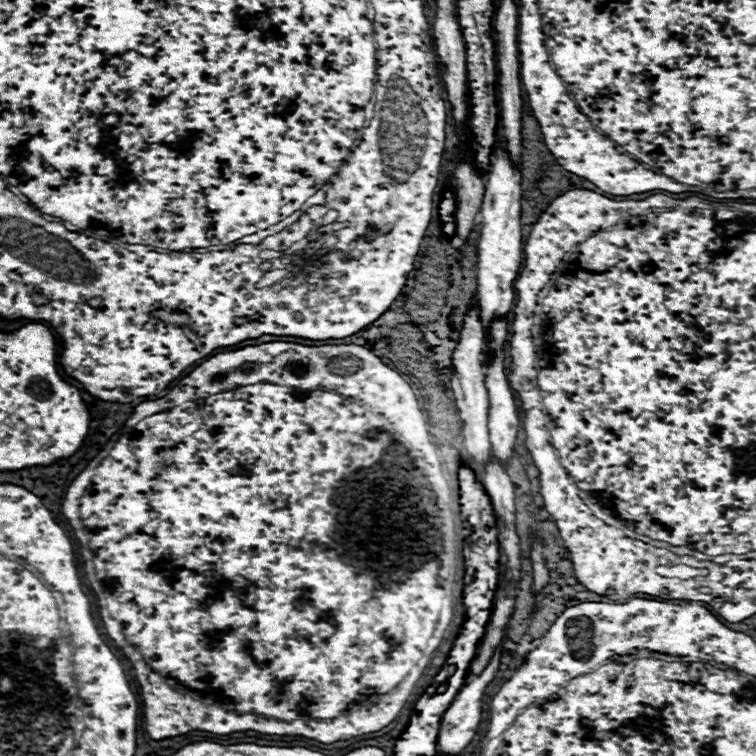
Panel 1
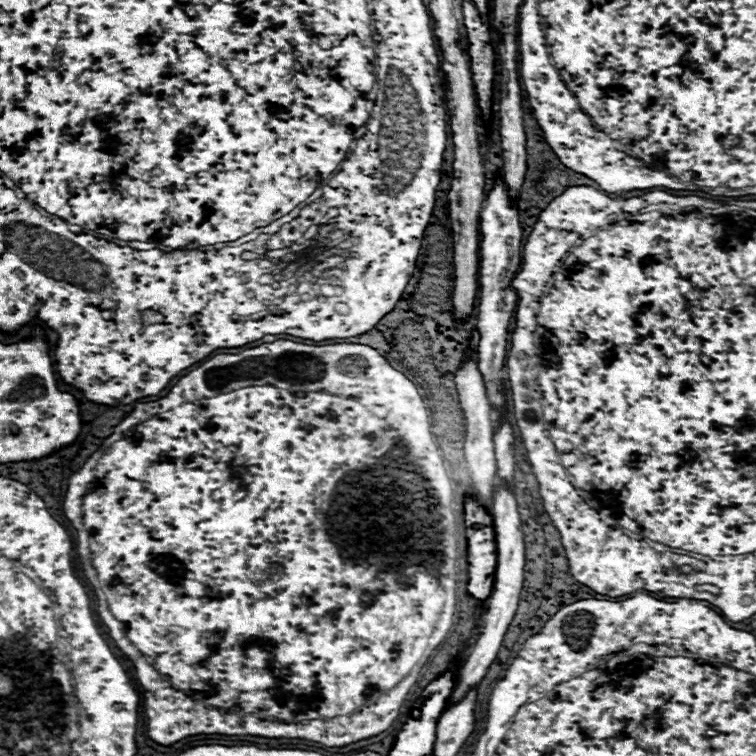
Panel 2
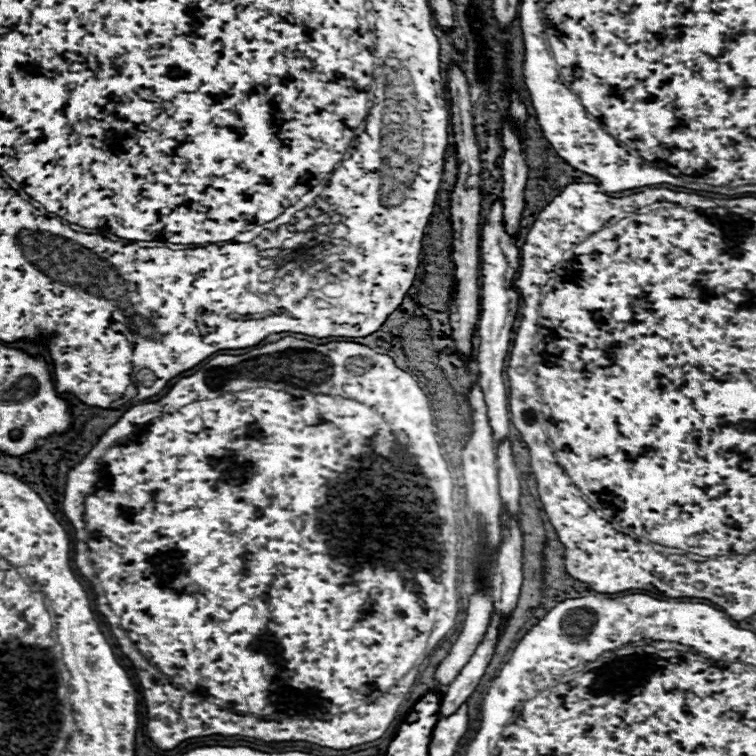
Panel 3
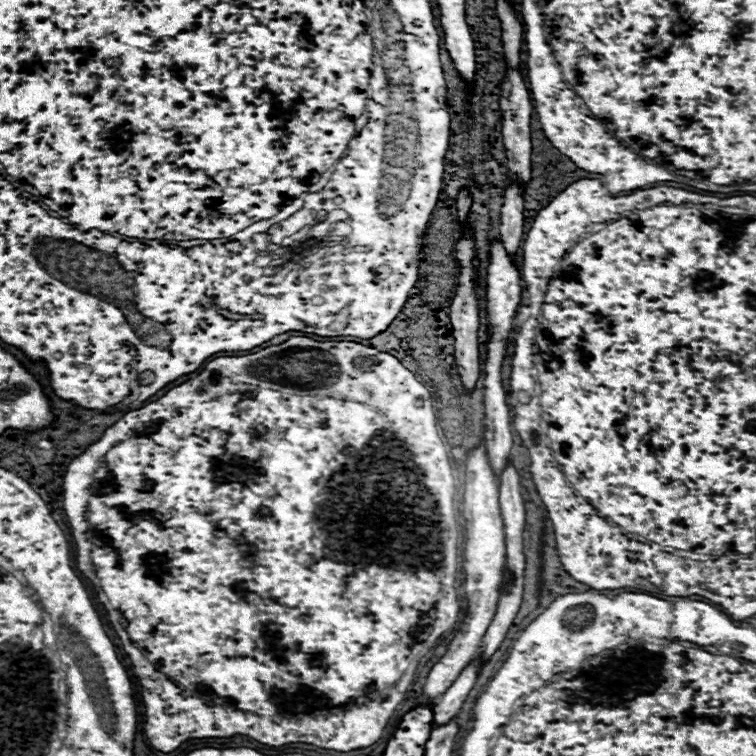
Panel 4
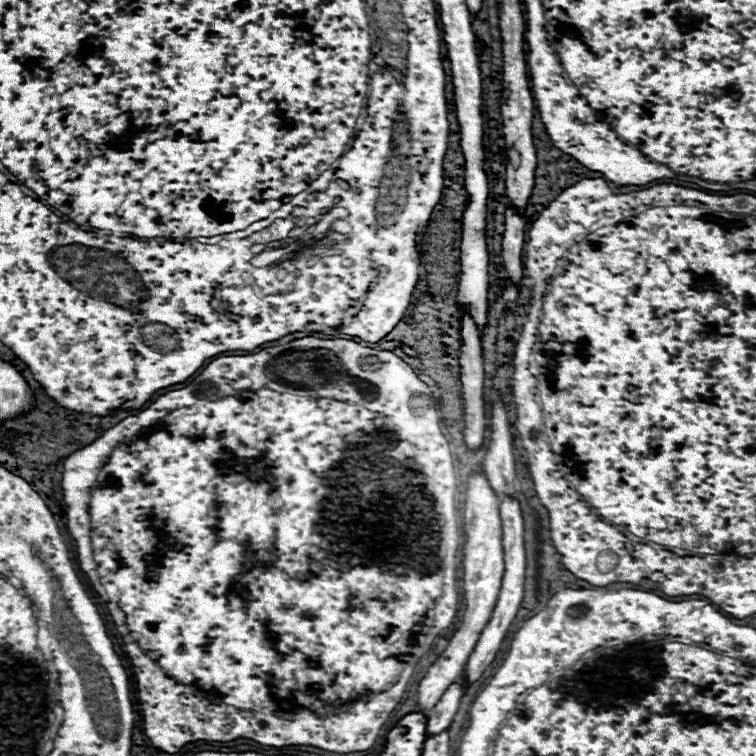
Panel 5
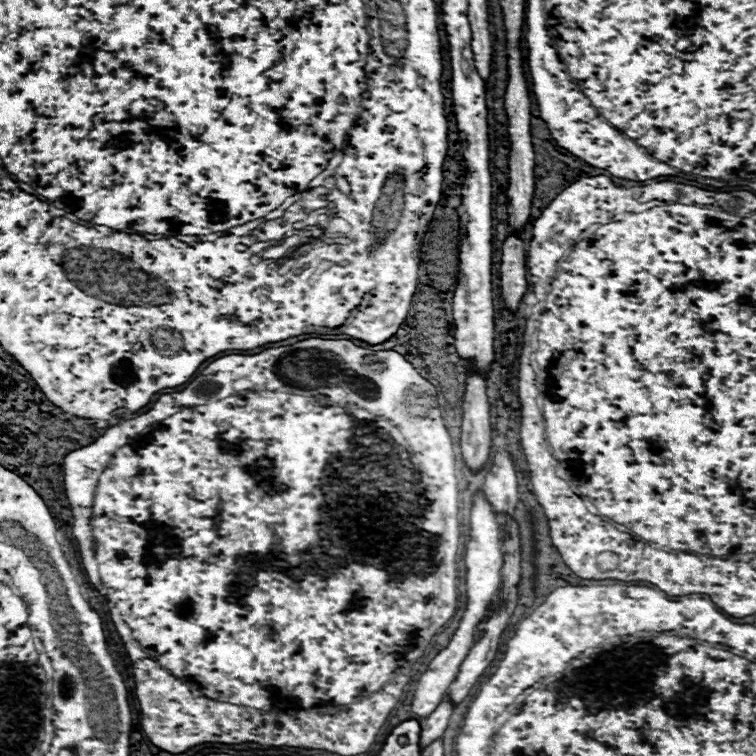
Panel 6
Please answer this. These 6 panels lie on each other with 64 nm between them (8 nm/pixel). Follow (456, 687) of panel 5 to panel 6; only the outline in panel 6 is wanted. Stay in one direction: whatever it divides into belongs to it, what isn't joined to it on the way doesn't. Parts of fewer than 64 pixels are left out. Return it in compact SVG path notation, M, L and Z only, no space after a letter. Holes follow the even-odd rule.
M444 698L438 704L438 708L426 720L420 722L420 726L422 726L422 730L420 730L420 750L424 750L430 742L438 740L444 734L448 720L452 716L452 710L454 710L454 706Z

